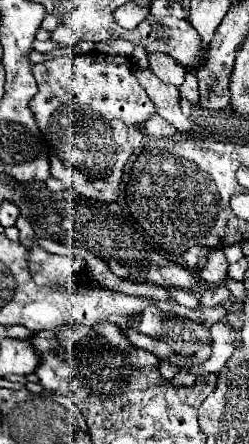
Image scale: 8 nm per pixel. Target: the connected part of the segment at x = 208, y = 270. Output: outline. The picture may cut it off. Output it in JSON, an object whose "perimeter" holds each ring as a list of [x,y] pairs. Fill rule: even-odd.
{"perimeter":[[[217,249],[217,251],[209,251],[207,255],[207,263],[203,267],[199,267],[199,277],[207,283],[213,283],[213,285],[221,285],[227,277],[227,259],[223,257],[223,251]]]}

